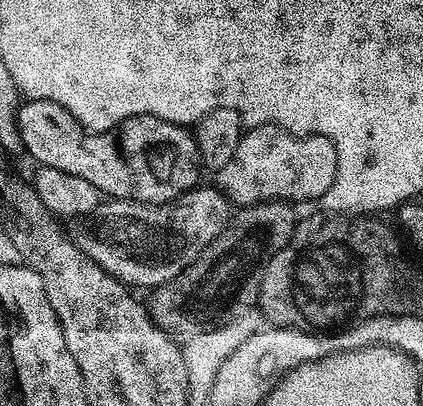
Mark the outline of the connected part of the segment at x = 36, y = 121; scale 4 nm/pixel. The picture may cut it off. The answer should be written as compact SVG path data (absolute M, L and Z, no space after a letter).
M30 99L18 106L18 130L22 136L23 150L27 154L30 152L38 160L39 166L47 165L56 167L56 171L68 171L68 175L80 175L80 179L88 179L88 183L92 183L99 194L110 199L162 205L166 201L175 201L181 193L199 184L200 158L193 136L183 126L173 125L159 117L136 115L124 119L113 131L91 133L64 107L51 101Z

